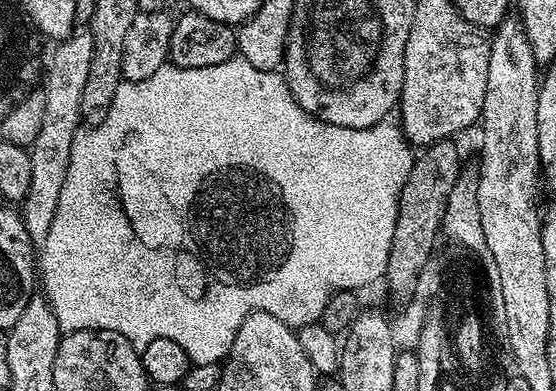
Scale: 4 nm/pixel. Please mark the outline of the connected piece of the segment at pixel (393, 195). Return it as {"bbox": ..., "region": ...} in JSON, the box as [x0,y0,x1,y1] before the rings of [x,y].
{"bbox":[38,57,414,365],"region":[[[233,57],[222,65],[206,69],[182,69],[166,65],[146,77],[146,81],[121,81],[114,101],[103,119],[95,125],[76,132],[70,149],[70,165],[62,193],[58,193],[58,207],[46,241],[38,247],[38,273],[42,278],[43,294],[52,306],[61,332],[113,331],[122,333],[137,349],[150,345],[158,337],[178,341],[186,349],[192,365],[210,365],[227,359],[242,321],[255,311],[278,317],[287,327],[299,329],[320,322],[322,309],[335,291],[359,292],[360,287],[378,284],[387,273],[387,261],[398,217],[399,195],[410,175],[414,160],[413,148],[404,138],[403,130],[395,122],[376,123],[366,129],[339,127],[324,123],[308,115],[290,93],[279,70],[254,69],[250,61]]]}

